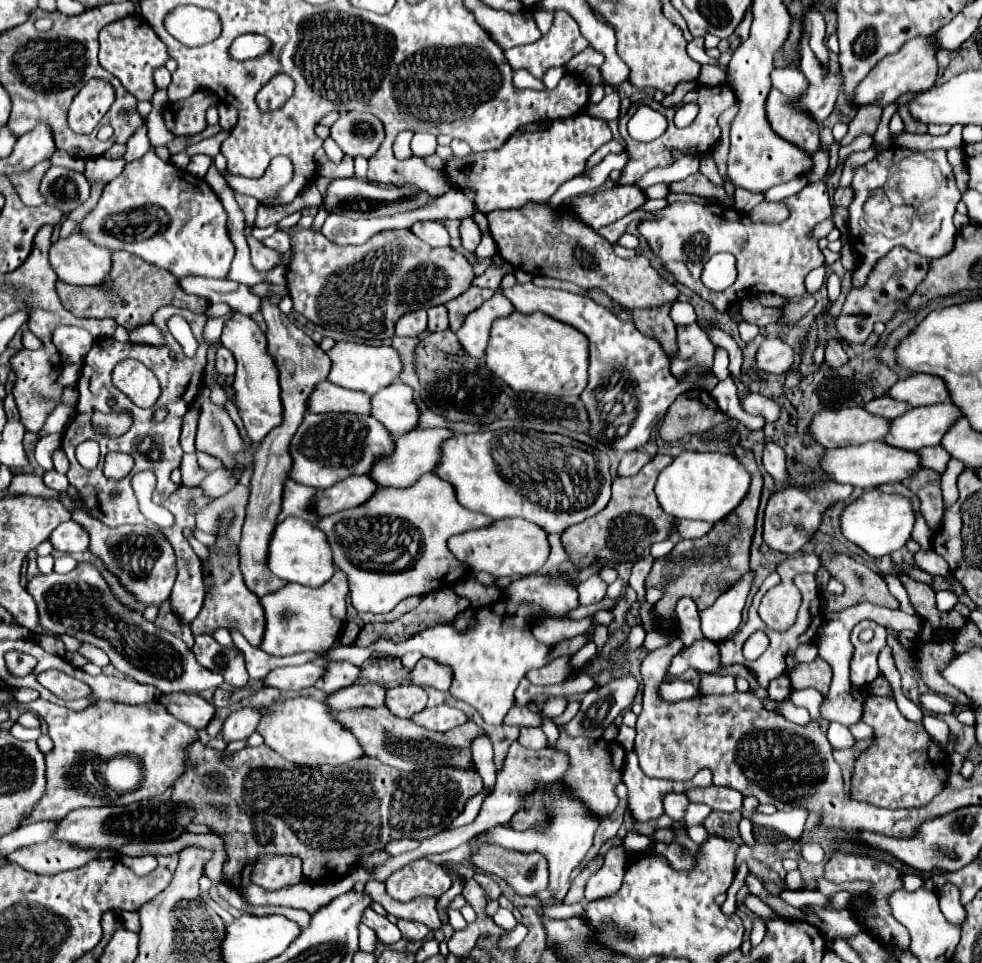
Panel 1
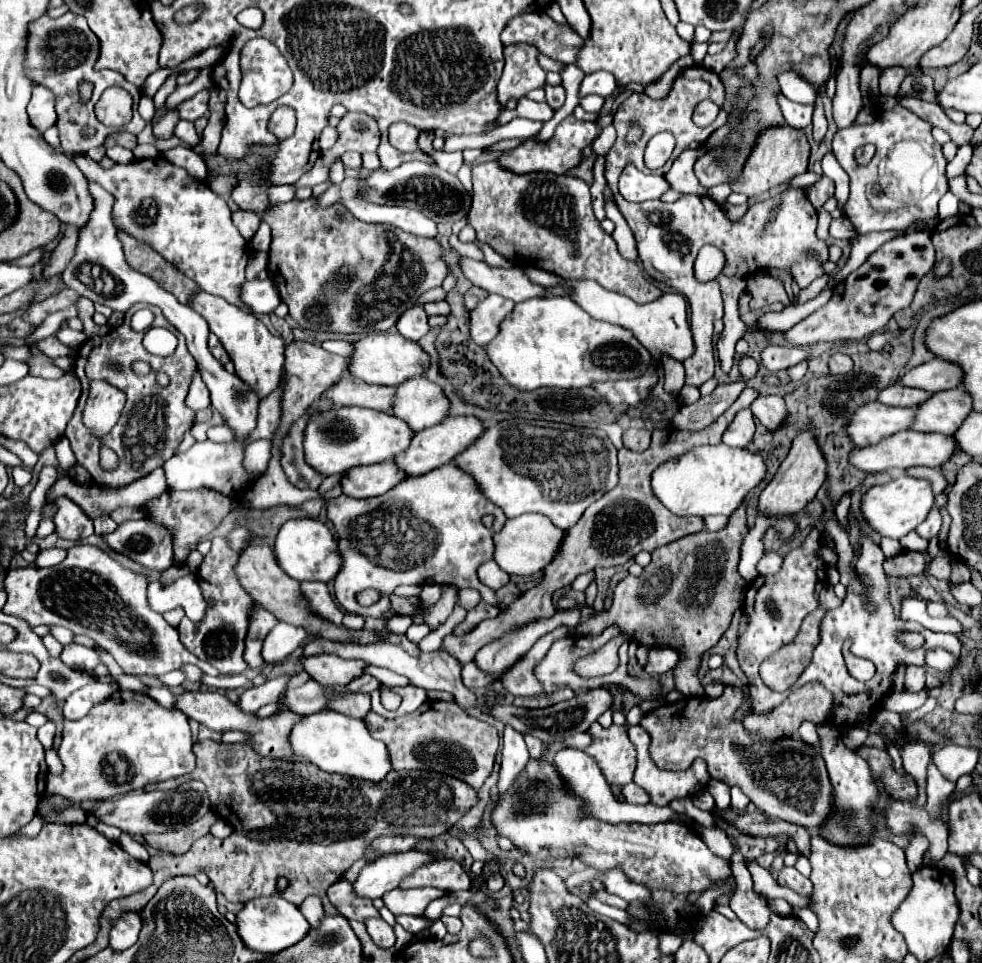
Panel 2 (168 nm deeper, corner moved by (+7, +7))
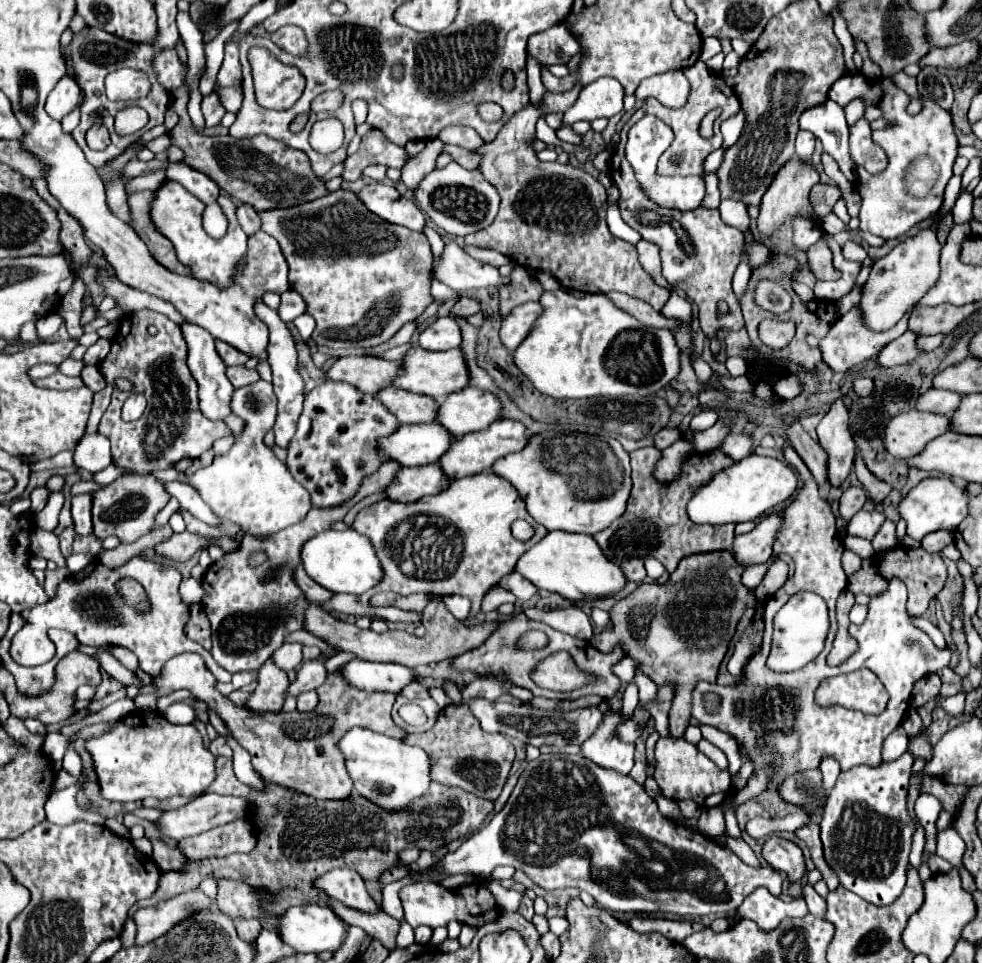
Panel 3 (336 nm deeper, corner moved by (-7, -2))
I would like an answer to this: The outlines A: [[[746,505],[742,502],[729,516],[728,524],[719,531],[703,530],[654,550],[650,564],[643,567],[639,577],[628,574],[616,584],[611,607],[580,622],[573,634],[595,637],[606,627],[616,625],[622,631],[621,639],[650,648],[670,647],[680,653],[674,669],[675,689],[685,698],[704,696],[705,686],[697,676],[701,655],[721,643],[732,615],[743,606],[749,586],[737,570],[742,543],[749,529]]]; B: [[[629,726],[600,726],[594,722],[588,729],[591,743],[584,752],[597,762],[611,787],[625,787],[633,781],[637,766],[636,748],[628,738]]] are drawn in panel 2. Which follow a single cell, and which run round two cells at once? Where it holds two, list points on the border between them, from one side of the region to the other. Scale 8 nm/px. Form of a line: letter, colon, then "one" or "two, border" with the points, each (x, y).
A: one
B: one

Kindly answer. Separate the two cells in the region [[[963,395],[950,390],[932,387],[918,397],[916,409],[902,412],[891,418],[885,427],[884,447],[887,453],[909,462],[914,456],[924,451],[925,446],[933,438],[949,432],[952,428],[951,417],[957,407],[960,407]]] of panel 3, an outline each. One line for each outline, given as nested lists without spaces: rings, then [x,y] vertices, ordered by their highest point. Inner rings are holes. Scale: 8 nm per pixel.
[[[932,387],[918,397],[916,409],[952,417],[957,407],[960,407],[963,395],[950,390]]]
[[[918,409],[891,418],[885,427],[884,447],[887,453],[909,462],[924,451],[933,438],[949,432],[951,417]]]

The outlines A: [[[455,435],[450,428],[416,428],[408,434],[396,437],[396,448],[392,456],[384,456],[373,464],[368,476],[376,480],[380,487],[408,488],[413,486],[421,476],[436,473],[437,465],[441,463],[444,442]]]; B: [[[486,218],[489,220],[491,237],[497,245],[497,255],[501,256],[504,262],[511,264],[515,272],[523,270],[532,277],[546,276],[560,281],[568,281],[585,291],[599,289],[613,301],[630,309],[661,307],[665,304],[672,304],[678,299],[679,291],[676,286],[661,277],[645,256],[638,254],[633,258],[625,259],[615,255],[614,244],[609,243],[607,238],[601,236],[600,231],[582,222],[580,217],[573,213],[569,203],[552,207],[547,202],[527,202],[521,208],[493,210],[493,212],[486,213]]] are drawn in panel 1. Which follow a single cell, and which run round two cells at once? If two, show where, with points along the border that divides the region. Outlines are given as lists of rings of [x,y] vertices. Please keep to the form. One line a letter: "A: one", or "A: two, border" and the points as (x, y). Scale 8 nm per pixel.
A: one
B: one

